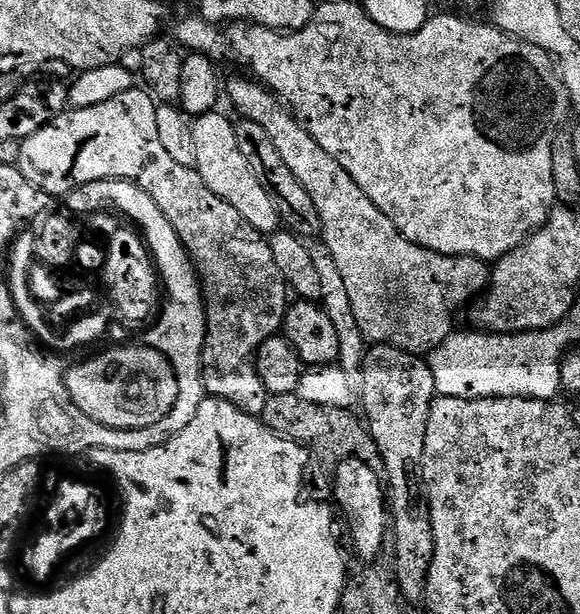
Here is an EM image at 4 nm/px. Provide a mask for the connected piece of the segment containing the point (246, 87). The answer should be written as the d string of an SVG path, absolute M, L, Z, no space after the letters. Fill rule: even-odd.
M236 75L232 82L227 82L226 97L232 100L234 108L245 121L258 123L258 127L266 130L266 135L274 139L274 147L278 147L278 155L282 155L282 163L294 171L294 179L306 187L310 199L314 199L314 207L318 207L318 219L322 219L322 244L330 251L334 263L338 263L338 272L346 282L346 292L350 294L350 304L354 316L358 318L358 327L362 327L365 342L372 345L393 345L411 353L431 354L457 328L456 316L460 308L471 306L487 290L490 280L489 262L480 261L477 257L455 257L430 251L426 247L418 247L410 243L374 207L341 165L330 157L305 130L303 125L292 116L283 101L275 93L261 85L255 79L244 75Z

